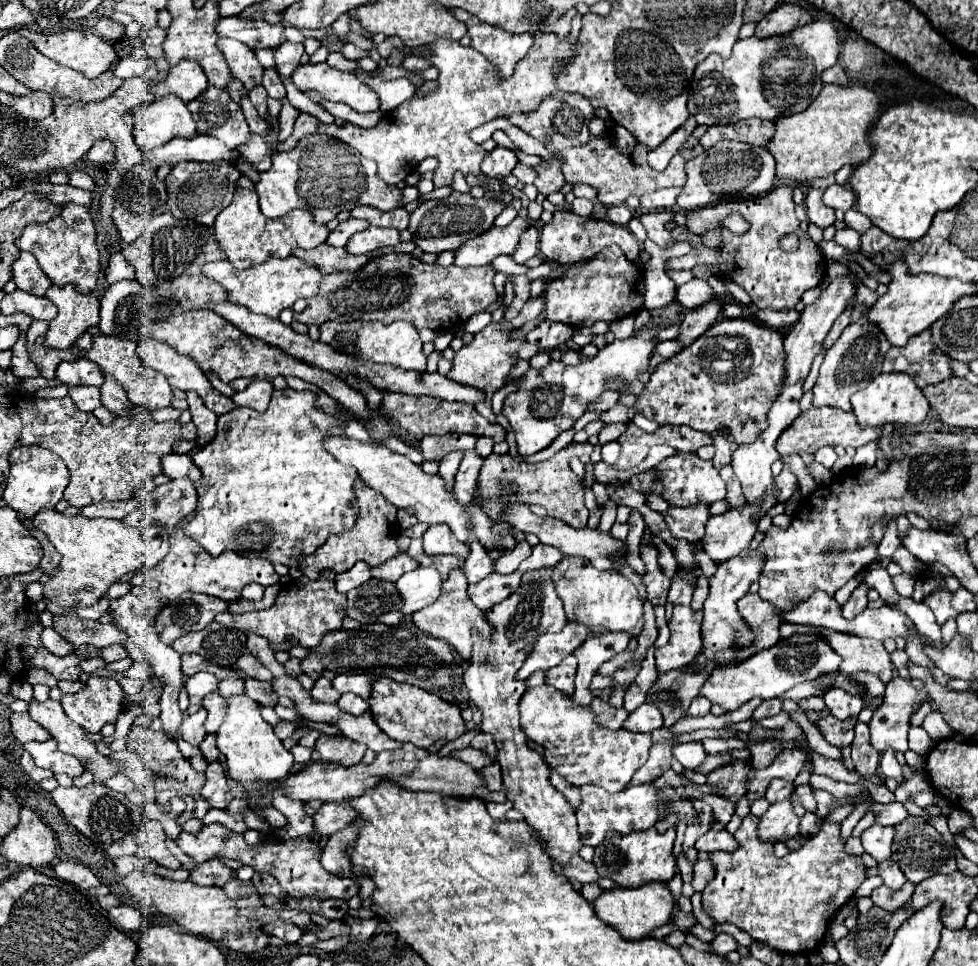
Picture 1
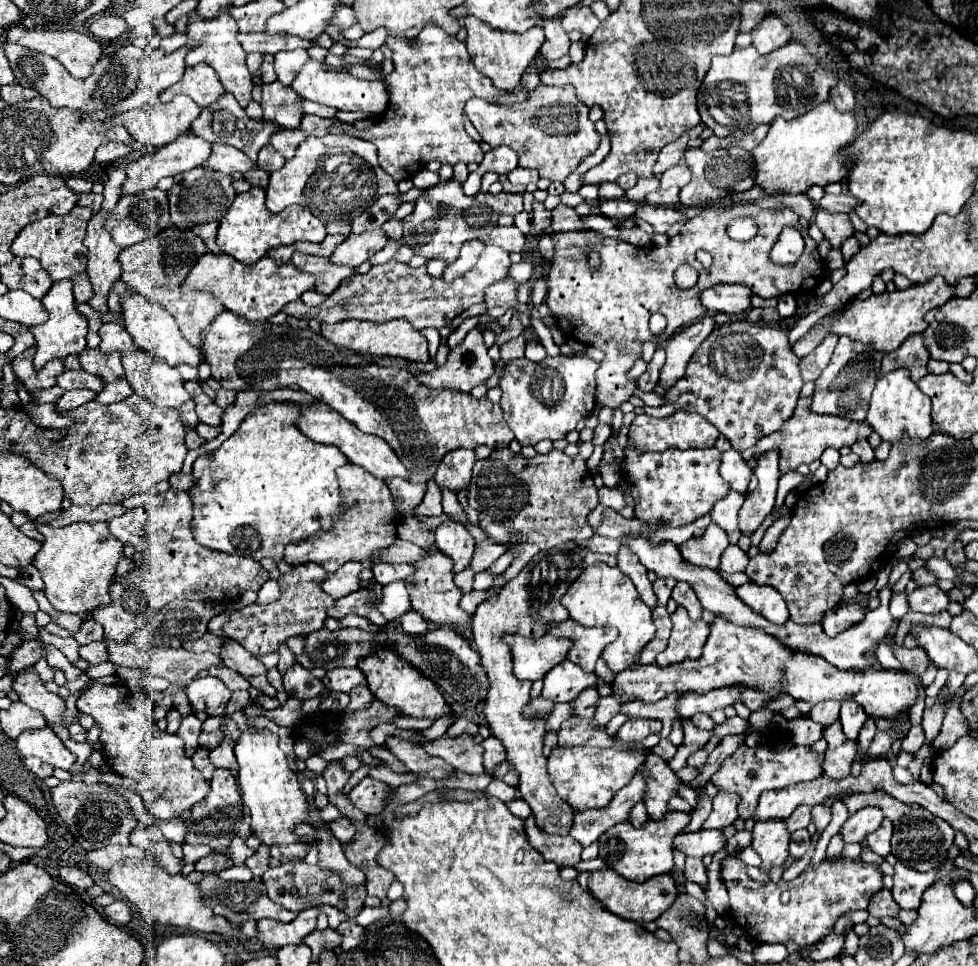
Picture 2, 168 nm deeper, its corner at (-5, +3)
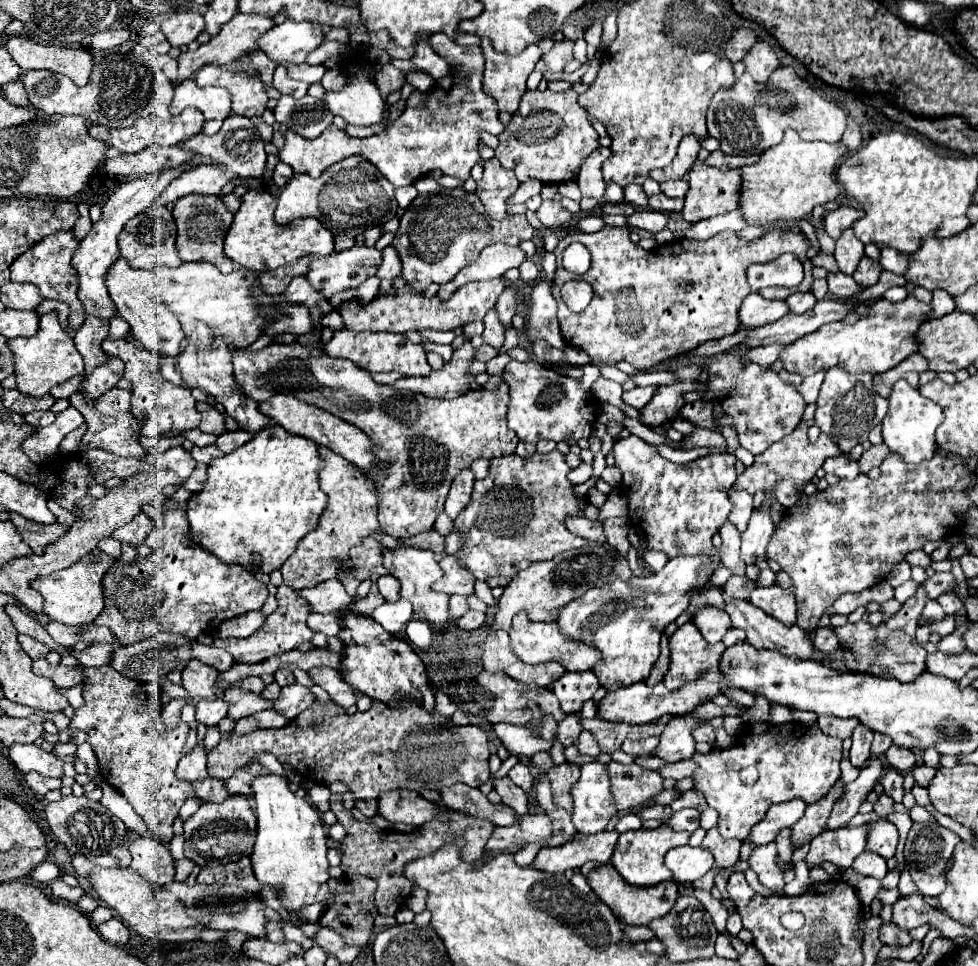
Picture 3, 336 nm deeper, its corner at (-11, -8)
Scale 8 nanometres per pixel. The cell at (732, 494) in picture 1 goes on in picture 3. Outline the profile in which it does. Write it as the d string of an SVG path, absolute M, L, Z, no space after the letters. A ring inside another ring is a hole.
M723 524L723 528L719 530L723 544L721 544L721 564L725 568L731 570L731 574L739 574L745 576L745 564L739 558L739 532L735 532L735 528L731 528L731 524Z

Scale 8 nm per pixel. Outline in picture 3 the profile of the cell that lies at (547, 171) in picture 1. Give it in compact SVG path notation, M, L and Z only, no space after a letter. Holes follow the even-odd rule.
M527 90L519 110L513 114L505 132L499 136L495 156L503 168L513 170L521 182L537 178L543 184L559 184L577 178L585 158L599 148L597 138L597 132L587 120L587 112L577 102L575 90Z

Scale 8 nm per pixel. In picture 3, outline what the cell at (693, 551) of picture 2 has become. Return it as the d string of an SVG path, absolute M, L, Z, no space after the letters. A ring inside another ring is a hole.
M719 550L713 554L713 564L707 568L701 568L703 556L681 556L673 558L665 564L665 568L653 576L637 578L633 576L629 582L615 580L613 584L605 584L601 588L591 588L579 598L575 598L567 608L563 608L557 624L561 634L567 640L579 640L583 644L593 646L601 652L601 662L593 666L593 674L599 678L599 684L605 690L617 690L621 686L631 686L635 682L645 682L651 674L653 664L659 658L659 642L665 626L669 626L681 612L689 606L689 592L699 588L709 574L713 574L717 562L719 562Z

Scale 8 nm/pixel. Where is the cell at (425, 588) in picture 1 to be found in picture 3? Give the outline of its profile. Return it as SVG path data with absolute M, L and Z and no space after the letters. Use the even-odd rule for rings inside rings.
M399 598L397 602L383 602L371 612L371 618L381 624L389 634L399 634L403 626L411 620L411 602L405 598Z

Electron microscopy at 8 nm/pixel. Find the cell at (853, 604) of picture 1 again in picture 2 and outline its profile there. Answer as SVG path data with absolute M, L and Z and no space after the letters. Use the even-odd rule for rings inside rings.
M843 603L837 609L825 613L821 625L829 637L835 637L845 629L857 625L863 617L865 617L865 607L861 603Z

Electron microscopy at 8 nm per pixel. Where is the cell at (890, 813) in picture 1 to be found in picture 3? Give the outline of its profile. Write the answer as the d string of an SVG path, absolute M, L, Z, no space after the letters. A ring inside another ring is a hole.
M867 826L859 828L841 828L833 832L821 832L809 844L809 852L805 862L809 866L821 866L823 862L831 862L839 868L849 868L853 860L865 850L867 844Z

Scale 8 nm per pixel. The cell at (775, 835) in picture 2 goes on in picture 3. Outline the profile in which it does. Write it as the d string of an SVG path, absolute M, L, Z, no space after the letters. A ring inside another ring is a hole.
M773 842L763 848L755 848L749 856L749 868L757 874L759 882L765 888L769 888L773 894L781 894L785 882L781 868L775 864L775 856L777 856L777 846Z

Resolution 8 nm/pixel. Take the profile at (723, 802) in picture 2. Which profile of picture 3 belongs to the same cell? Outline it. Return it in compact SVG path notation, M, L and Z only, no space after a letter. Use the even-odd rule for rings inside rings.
M711 828L707 832L707 836L703 838L703 842L701 842L701 848L707 848L713 854L713 858L715 858L713 868L717 872L723 872L723 870L727 870L727 868L731 868L731 866L737 864L741 842L739 840L721 838L719 836L719 830L717 828Z

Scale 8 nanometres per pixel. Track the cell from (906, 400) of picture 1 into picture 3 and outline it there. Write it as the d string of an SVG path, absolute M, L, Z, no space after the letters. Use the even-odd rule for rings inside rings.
M899 380L893 386L893 392L889 396L889 410L883 424L883 442L889 446L891 452L901 454L907 464L919 464L923 460L931 460L937 452L935 444L935 430L943 422L943 410L921 396L917 388L911 388L905 380Z

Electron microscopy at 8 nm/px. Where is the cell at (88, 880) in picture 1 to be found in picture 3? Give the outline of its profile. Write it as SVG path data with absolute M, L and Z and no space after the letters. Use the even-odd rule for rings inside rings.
M55 880L51 884L51 896L57 898L59 902L67 902L67 904L77 904L77 900L83 896L83 890L77 886L77 888L71 888L67 886L63 880Z

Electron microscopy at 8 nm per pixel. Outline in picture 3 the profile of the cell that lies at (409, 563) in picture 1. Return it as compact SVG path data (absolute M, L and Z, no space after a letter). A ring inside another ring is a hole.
M391 574L379 576L377 586L379 586L379 592L383 594L383 598L385 598L387 602L399 600L399 582L395 580L395 576L391 576Z

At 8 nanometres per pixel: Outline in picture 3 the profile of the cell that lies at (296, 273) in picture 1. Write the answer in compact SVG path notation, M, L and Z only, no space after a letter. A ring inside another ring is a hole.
M185 262L175 268L155 266L149 272L153 274L151 278L153 286L157 284L155 288L157 294L161 296L166 306L169 306L175 314L187 314L199 322L205 322L213 330L215 348L217 340L221 340L231 348L247 348L261 336L261 330L267 326L267 322L255 312L257 298L251 296L251 288L259 282L259 278L247 268L233 270L231 274L221 274L209 262Z

